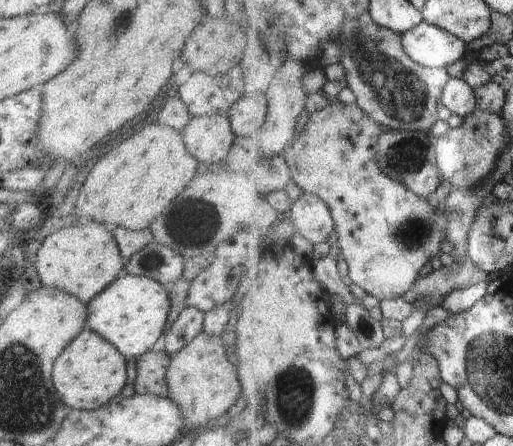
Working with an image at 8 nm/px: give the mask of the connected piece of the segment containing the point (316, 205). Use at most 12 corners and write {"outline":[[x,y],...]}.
{"outline":[[303,191],[289,216],[314,246],[335,240],[337,227],[323,197]]}

